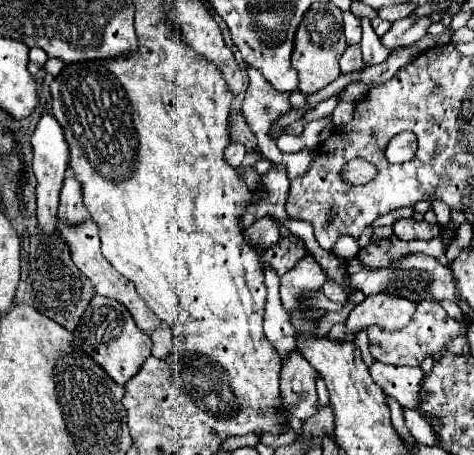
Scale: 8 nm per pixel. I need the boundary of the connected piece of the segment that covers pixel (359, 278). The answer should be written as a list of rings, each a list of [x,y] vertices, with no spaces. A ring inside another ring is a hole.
[[[410,255],[410,259],[402,259],[402,263],[394,263],[394,267],[390,267],[390,269],[362,267],[360,263],[354,263],[354,259],[352,259],[352,261],[346,263],[346,269],[350,273],[350,283],[354,287],[360,287],[364,291],[364,295],[388,289],[390,293],[408,297],[416,303],[424,301],[424,299],[428,299],[428,301],[450,299],[450,301],[458,303],[458,299],[454,295],[454,283],[456,281],[454,281],[452,269],[440,265],[434,257],[428,257],[428,255]]]

